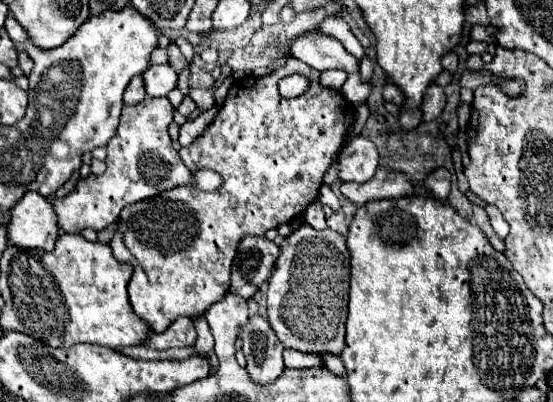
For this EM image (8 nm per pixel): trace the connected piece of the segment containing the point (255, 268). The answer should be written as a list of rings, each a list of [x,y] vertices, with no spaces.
[[[245,235],[237,247],[237,257],[231,267],[231,293],[245,299],[253,297],[261,283],[271,275],[279,257],[275,241],[257,235]]]

